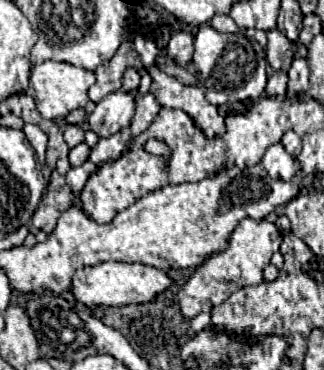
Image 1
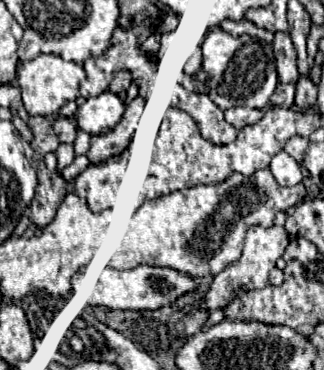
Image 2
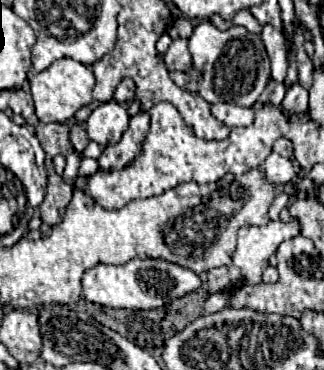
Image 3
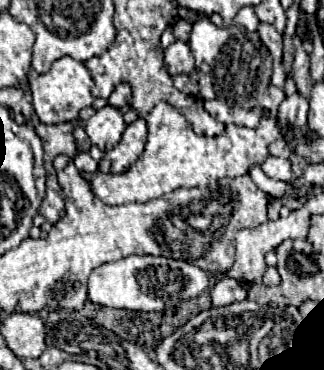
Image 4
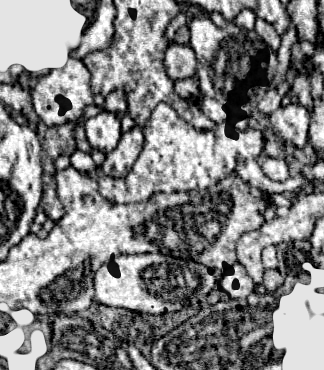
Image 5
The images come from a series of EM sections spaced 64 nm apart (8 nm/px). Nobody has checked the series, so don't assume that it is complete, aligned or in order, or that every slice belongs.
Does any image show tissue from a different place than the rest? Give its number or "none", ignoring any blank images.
none

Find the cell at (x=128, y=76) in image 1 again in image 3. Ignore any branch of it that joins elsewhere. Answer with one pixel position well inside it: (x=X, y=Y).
(x=125, y=94)

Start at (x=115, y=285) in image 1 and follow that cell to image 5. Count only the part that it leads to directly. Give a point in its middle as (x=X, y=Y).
(x=150, y=284)

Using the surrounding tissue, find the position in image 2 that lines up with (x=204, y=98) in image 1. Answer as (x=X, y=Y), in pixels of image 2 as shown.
(x=212, y=102)

